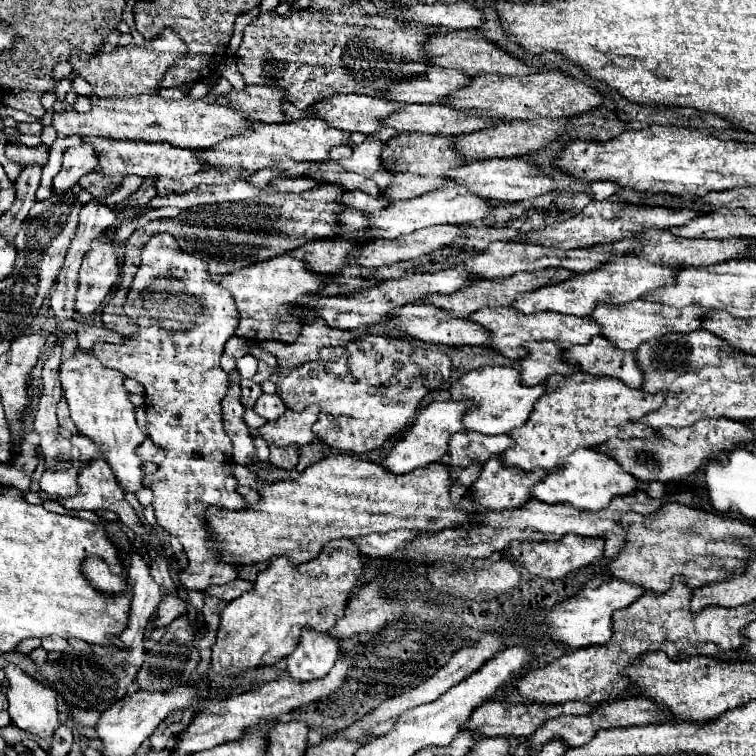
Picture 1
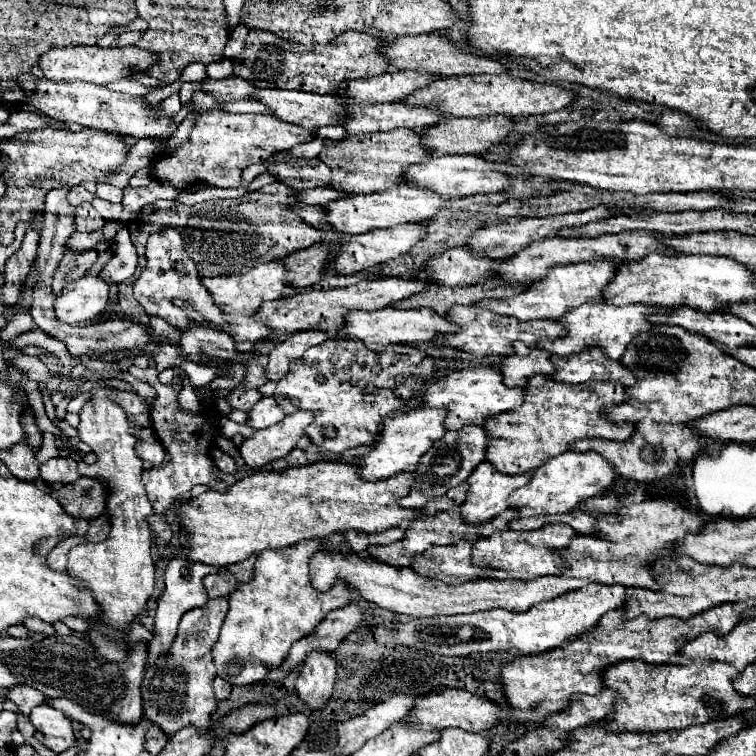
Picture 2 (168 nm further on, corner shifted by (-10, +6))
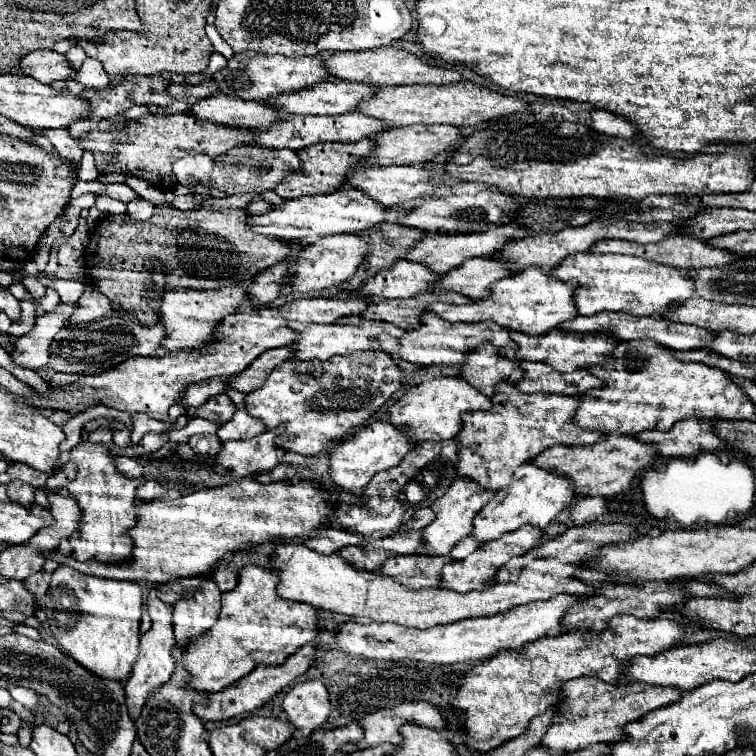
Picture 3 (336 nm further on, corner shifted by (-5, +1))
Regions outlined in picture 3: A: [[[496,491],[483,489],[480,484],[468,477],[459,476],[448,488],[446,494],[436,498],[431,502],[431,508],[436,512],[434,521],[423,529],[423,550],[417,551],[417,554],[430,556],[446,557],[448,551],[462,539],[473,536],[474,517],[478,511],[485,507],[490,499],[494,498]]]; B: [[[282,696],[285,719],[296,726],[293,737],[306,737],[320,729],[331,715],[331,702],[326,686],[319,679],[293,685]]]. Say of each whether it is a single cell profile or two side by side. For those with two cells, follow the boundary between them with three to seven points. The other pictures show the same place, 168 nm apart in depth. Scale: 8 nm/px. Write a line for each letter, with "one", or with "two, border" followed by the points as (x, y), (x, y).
A: one
B: one

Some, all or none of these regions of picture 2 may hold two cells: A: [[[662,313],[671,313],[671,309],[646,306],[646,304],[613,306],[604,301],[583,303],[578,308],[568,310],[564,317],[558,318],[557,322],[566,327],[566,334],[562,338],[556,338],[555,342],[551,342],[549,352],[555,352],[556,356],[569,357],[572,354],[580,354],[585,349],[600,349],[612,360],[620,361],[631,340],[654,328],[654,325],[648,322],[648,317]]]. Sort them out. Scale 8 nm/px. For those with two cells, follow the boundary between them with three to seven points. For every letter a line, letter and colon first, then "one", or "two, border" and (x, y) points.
A: one

